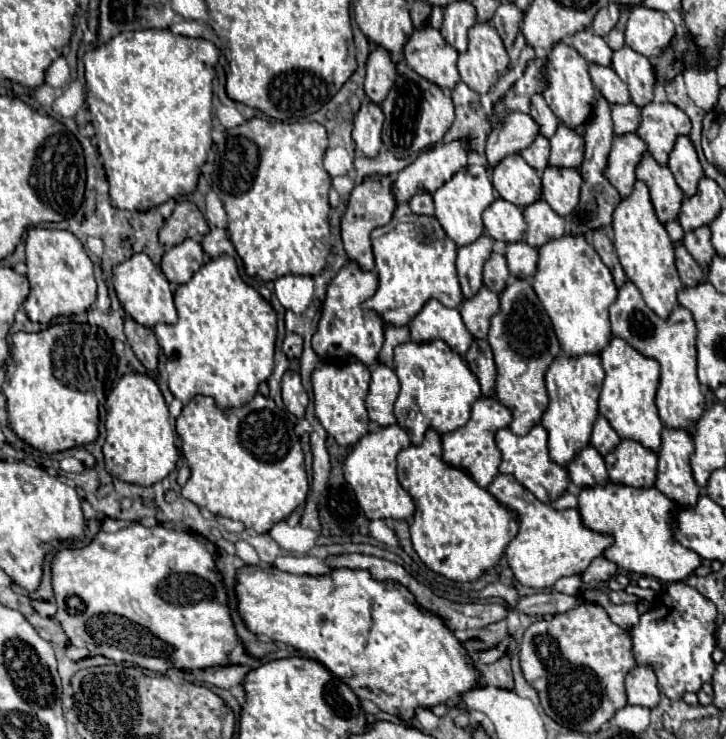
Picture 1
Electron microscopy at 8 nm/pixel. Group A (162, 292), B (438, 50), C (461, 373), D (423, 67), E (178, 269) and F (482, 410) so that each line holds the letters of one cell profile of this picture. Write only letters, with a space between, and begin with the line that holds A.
A
B D
C
E
F

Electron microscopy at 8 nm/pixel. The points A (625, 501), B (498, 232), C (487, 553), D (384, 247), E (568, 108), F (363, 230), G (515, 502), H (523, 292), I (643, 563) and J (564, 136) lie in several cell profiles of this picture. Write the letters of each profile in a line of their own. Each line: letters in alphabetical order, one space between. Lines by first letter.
A I
B
C
D
E
F
G
H
J

